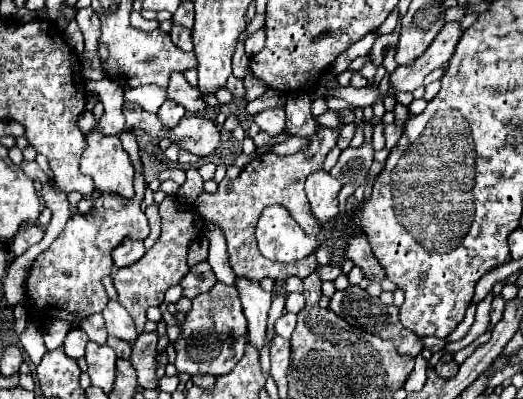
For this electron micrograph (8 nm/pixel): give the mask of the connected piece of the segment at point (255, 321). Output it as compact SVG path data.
M237 279L243 313L247 315L249 323L249 343L255 349L263 349L267 343L267 319L269 319L269 307L271 307L271 293L265 293L257 281L249 279Z

